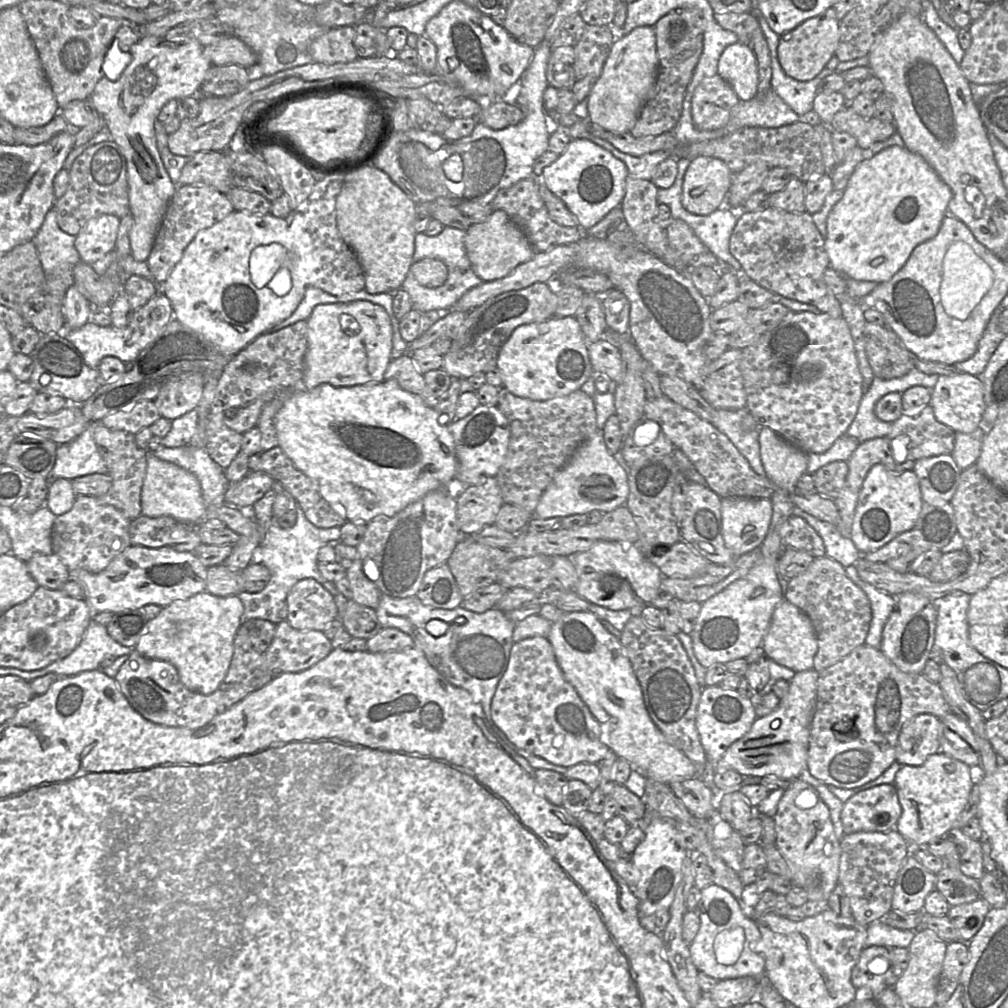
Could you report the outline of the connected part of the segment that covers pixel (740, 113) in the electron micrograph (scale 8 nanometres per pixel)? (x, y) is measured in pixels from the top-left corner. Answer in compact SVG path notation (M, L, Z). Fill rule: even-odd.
M773 90L751 100L739 100L725 125L728 135L743 127L779 128L801 121Z

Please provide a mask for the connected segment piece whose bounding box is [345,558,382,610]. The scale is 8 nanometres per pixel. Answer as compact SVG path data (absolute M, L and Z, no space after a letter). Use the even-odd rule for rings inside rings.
M355 559L346 565L346 577L350 583L352 599L360 605L376 609L382 592L363 571L363 561Z

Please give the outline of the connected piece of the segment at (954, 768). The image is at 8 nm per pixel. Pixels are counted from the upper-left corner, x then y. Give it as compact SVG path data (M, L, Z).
M939 751L920 766L901 765L894 786L901 806L895 830L909 843L925 847L941 838L955 826L975 784L975 769Z

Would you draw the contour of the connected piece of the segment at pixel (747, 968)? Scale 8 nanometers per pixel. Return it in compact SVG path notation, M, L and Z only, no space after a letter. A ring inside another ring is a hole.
M711 883L700 892L701 899L696 910L700 918L700 927L689 944L691 959L698 971L717 981L743 976L762 978L765 960L761 954L750 949L750 943L758 942L761 938L755 920L742 912L738 900L726 889Z

